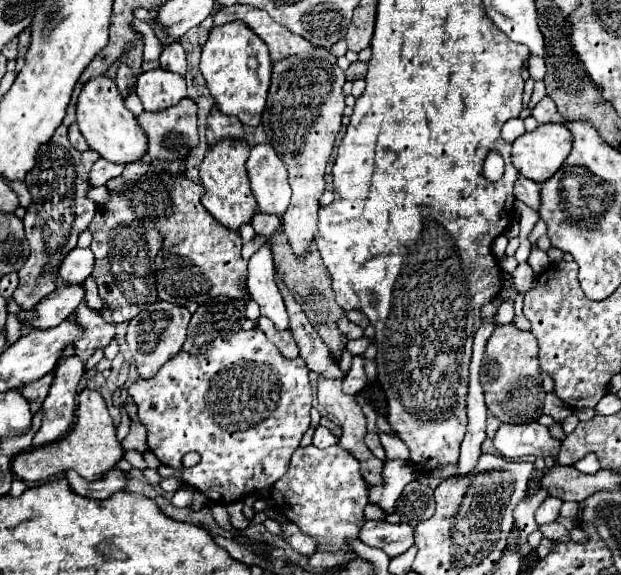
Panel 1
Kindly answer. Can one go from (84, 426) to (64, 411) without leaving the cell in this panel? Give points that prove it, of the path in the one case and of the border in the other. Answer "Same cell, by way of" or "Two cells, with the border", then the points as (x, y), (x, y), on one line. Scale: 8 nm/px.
Two cells, with the border (32, 446), (40, 447), (47, 445), (47, 443), (53, 443), (53, 441), (61, 439), (71, 430), (75, 420), (76, 398), (78, 394)

